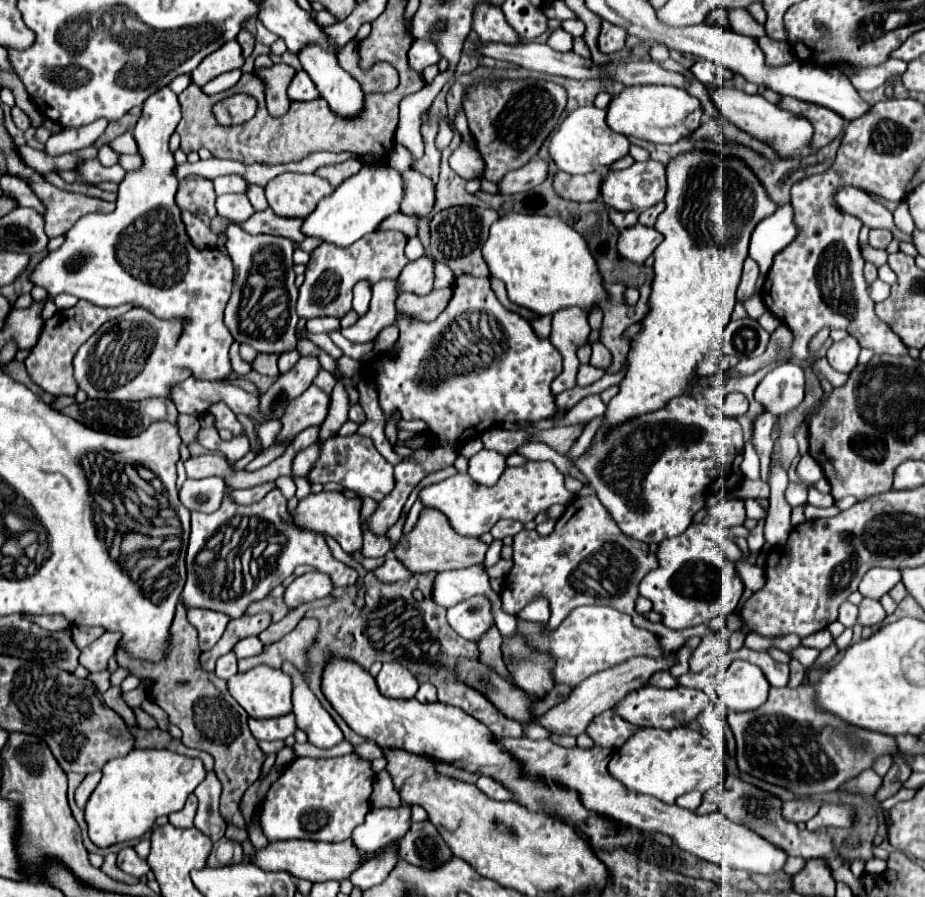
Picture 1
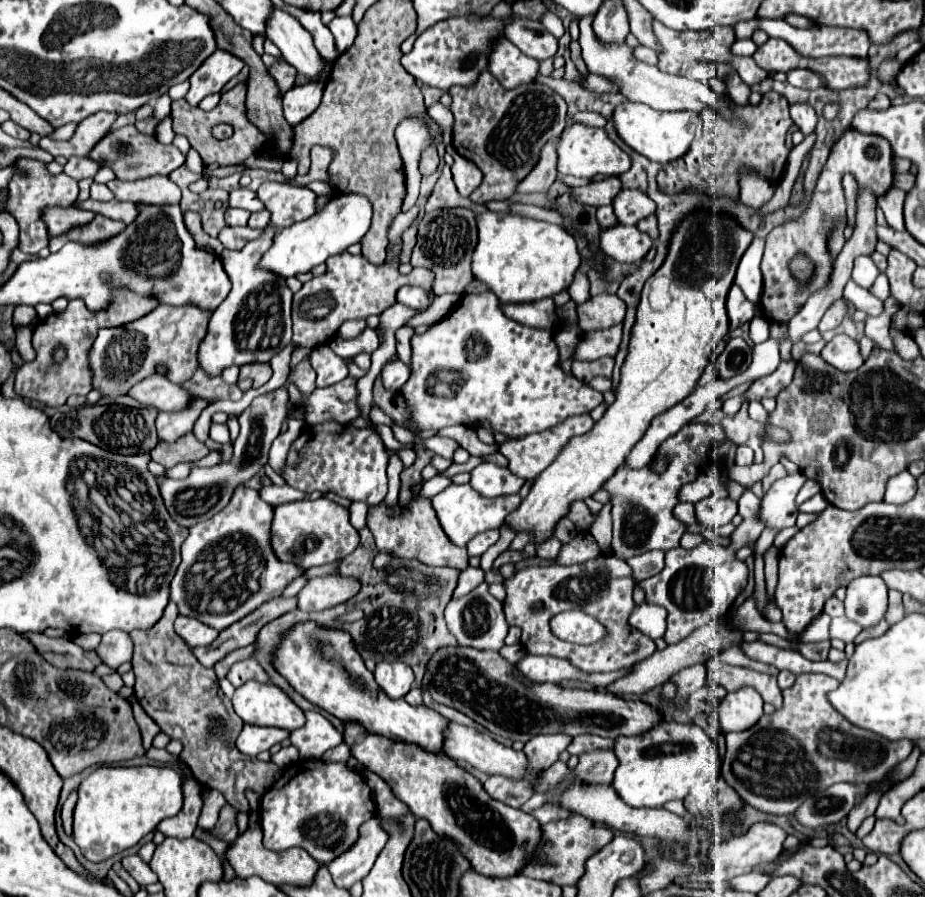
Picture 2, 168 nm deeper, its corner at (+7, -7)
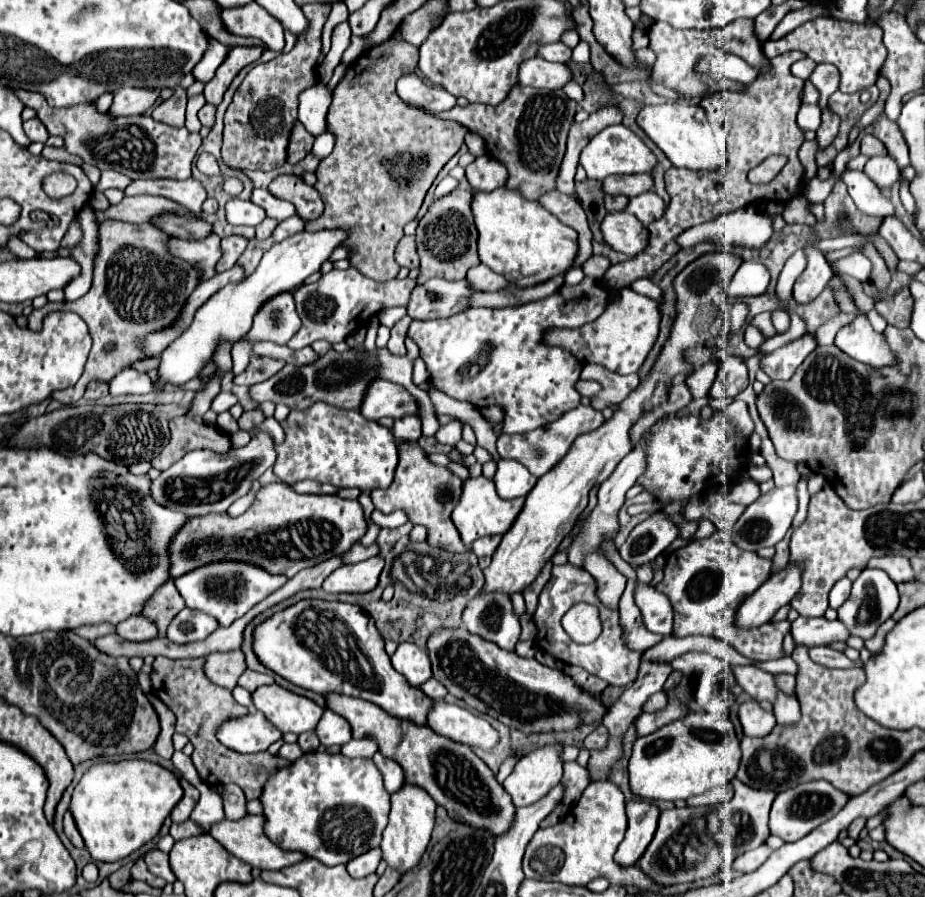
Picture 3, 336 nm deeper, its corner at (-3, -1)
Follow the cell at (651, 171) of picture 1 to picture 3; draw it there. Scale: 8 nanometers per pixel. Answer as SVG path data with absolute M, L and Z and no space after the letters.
M646 191L636 197L630 197L630 203L626 207L626 211L632 213L642 223L650 223L650 221L662 217L664 209L666 209L664 201L654 191Z

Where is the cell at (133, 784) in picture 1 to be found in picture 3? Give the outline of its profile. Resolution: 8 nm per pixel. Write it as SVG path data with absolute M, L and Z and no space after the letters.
M130 759L92 765L72 793L70 811L94 861L118 861L158 835L164 819L184 797L176 773L162 765Z

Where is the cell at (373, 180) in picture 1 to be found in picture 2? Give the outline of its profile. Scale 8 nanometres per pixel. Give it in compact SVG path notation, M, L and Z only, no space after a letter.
M338 195L320 213L278 231L274 237L274 245L260 259L260 269L270 271L282 279L308 273L316 265L324 263L328 257L346 251L352 243L358 243L368 231L370 219L372 219L372 205L366 197Z

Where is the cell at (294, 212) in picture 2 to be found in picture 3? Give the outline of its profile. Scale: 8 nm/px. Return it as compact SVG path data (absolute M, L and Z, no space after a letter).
M278 175L270 185L268 191L280 199L290 201L296 207L296 215L304 221L312 221L322 215L324 203L318 191L312 185L306 185L300 177L294 175Z

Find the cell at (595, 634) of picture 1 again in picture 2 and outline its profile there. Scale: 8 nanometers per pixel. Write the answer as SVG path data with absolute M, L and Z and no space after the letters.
M564 611L552 619L552 633L568 643L592 645L606 635L606 629L584 611Z

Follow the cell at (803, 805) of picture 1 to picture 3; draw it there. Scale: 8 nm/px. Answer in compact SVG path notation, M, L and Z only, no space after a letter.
M764 843L758 849L752 849L740 857L736 857L732 863L732 869L738 873L750 873L752 869L758 869L770 855L772 855L772 849L768 847L768 843Z

